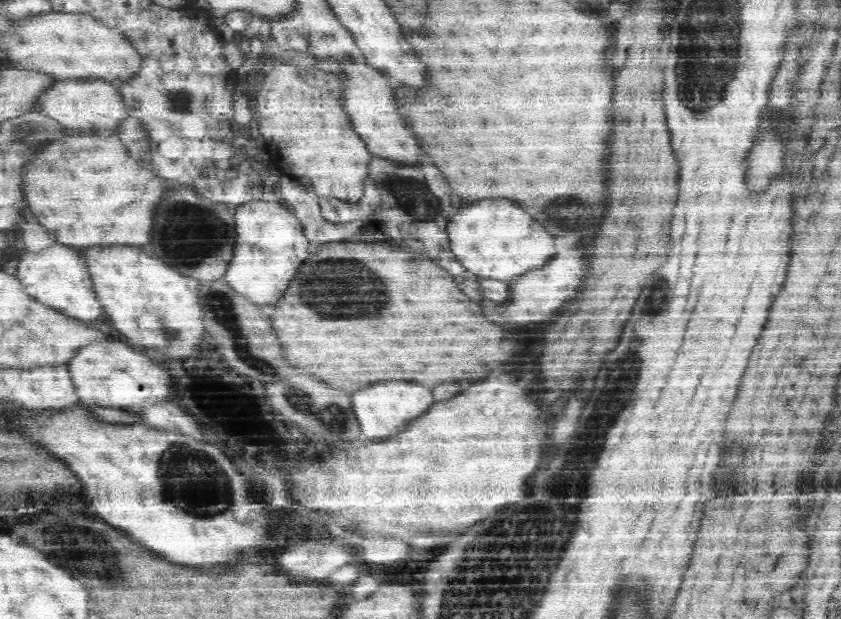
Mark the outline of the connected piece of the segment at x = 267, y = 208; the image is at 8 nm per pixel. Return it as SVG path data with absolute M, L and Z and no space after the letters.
M261 199L234 208L237 242L235 253L222 280L234 293L244 296L256 306L274 306L290 282L298 274L298 268L310 256L311 240L304 232L297 215L292 214L282 202Z

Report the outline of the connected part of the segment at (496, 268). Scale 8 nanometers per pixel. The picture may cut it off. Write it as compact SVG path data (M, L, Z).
M496 198L496 202L480 200L460 210L448 224L447 231L456 258L460 258L468 270L482 278L512 280L546 266L556 254L554 236L548 234L544 226L536 222L522 206L504 198Z

